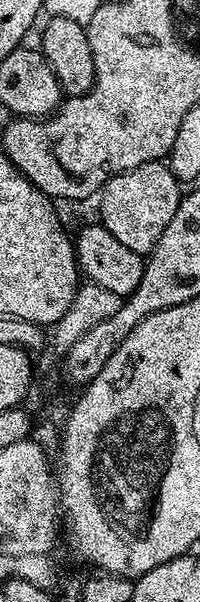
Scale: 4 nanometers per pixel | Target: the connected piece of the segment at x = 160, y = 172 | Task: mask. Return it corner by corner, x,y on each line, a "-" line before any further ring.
163,160
141,163
130,171
113,173
98,194
100,200
99,220
130,251
141,255
151,253
162,239
162,231
170,227
174,211
178,211
182,196
182,185

